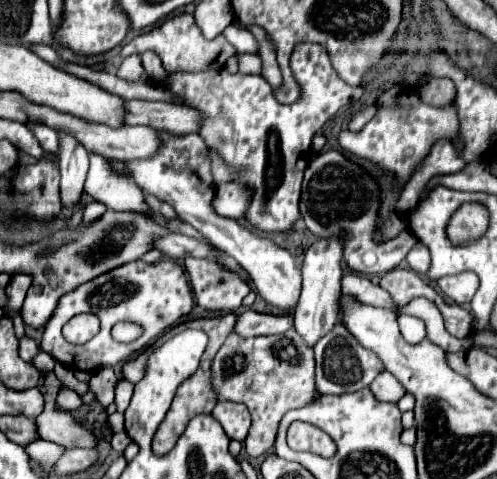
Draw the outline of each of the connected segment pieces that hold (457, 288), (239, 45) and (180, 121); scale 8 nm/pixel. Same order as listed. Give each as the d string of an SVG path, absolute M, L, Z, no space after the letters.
M461 272L453 276L445 276L438 280L439 288L457 304L469 304L473 294L479 288L479 278L473 272Z
M229 24L229 26L223 30L223 36L225 36L225 40L227 40L239 54L257 54L257 42L255 42L255 38L253 38L251 32Z
M127 100L125 102L125 124L153 124L153 128L167 130L175 136L197 132L201 124L201 114L193 108L171 104L171 102L145 102Z

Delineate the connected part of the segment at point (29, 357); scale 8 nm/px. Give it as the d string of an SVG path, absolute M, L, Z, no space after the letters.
M21 338L21 342L19 342L19 354L21 354L21 358L25 360L25 362L33 362L33 358L37 356L37 344L35 344L35 340L31 340L31 338Z

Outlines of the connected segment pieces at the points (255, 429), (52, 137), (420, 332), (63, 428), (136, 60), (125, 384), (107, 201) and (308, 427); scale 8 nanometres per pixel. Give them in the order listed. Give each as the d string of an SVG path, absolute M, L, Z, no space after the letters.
M295 330L249 340L231 334L213 358L211 384L217 392L217 402L241 402L249 408L253 424L245 440L245 450L251 458L259 458L273 448L279 418L287 410L311 404L321 396L315 386L313 350Z
M29 124L29 128L33 130L35 138L39 140L39 144L47 150L47 152L53 152L57 154L59 152L59 134L43 124Z
M399 316L399 326L401 326L401 334L409 344L417 344L419 340L425 338L425 324L419 318L413 316Z
M65 410L65 422L53 422L51 416L37 416L37 434L41 440L61 444L65 448L95 448L97 438L77 418Z
M129 56L121 62L121 66L117 68L117 76L125 78L125 80L147 80L147 72L141 66L141 58L139 56Z
M121 380L115 388L115 406L119 412L125 412L133 396L133 384L129 380Z
M89 152L89 172L87 172L87 180L85 180L85 192L95 198L97 202L105 204L107 208L113 208L117 212L137 212L137 214L143 214L145 218L153 220L155 224L167 228L169 232L175 232L175 234L185 234L185 236L191 236L191 238L199 238L201 242L207 242L211 244L209 240L205 240L203 236L199 236L199 232L193 232L193 228L189 228L189 224L185 224L183 220L177 220L175 218L163 218L159 212L153 212L147 204L145 204L145 194L141 192L141 188L133 182L133 178L129 176L121 176L121 172L113 172L113 166L111 166L111 160L109 158L103 158L103 156L97 156L95 152Z
M293 422L287 432L287 442L293 450L307 450L325 458L335 454L333 440L323 430L307 422Z

